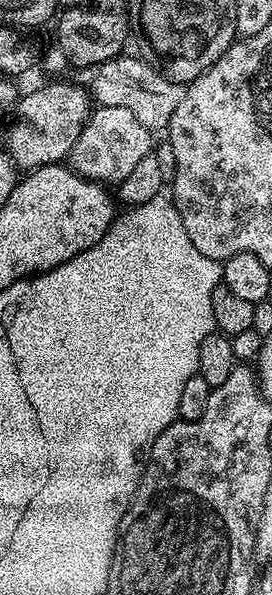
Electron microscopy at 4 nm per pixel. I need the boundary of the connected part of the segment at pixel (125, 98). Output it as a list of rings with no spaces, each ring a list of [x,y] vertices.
[[[119,55],[104,63],[84,65],[77,70],[77,84],[81,85],[98,105],[104,107],[125,107],[132,115],[139,117],[144,127],[151,131],[165,130],[172,115],[180,107],[183,86],[176,81],[169,81],[161,68],[155,67],[141,56],[126,57]]]

